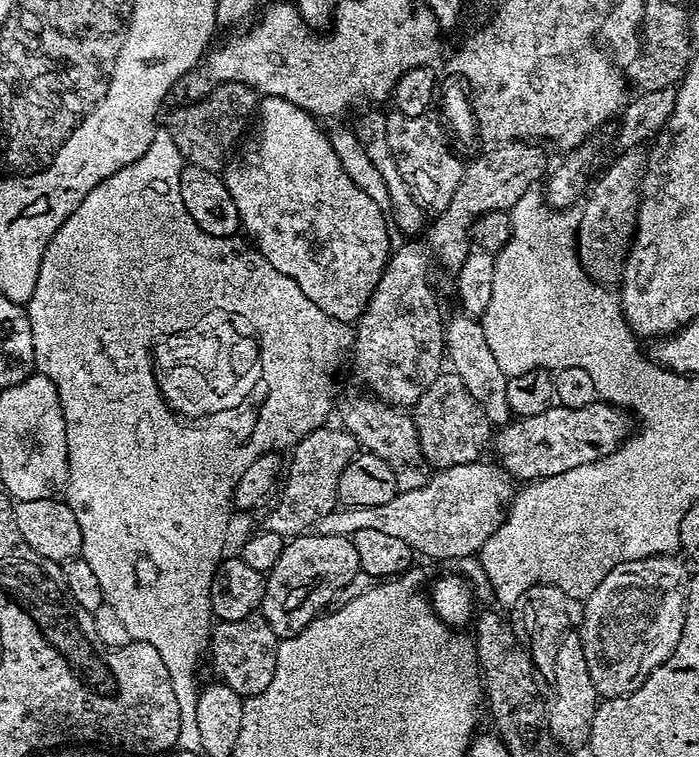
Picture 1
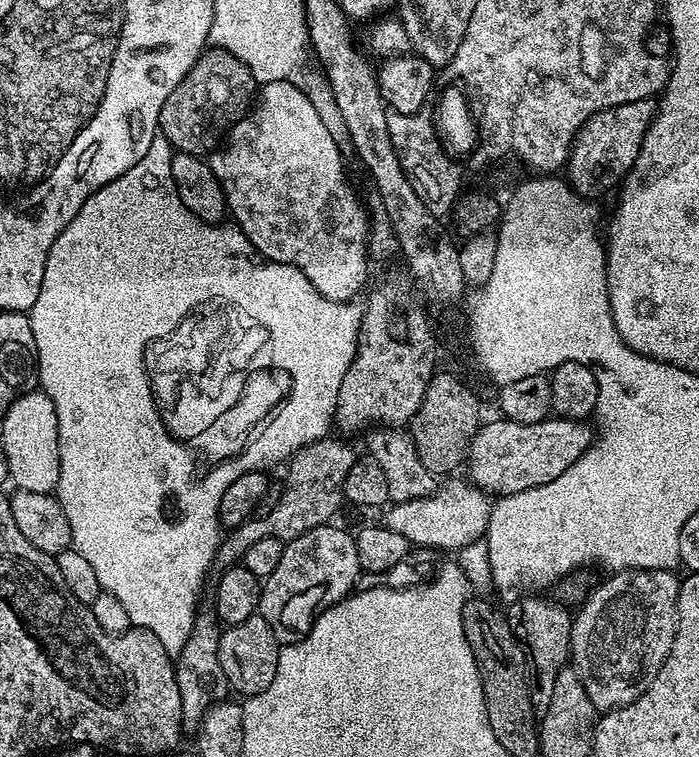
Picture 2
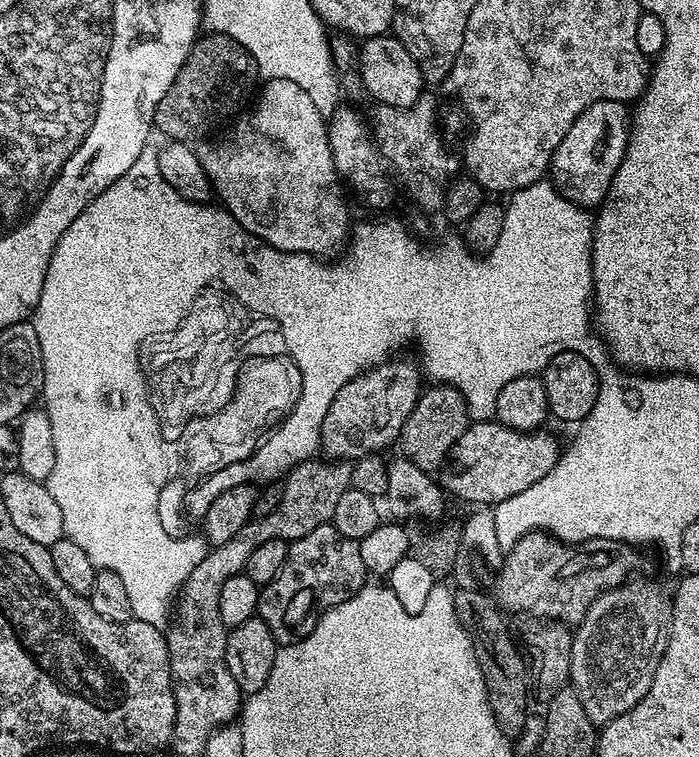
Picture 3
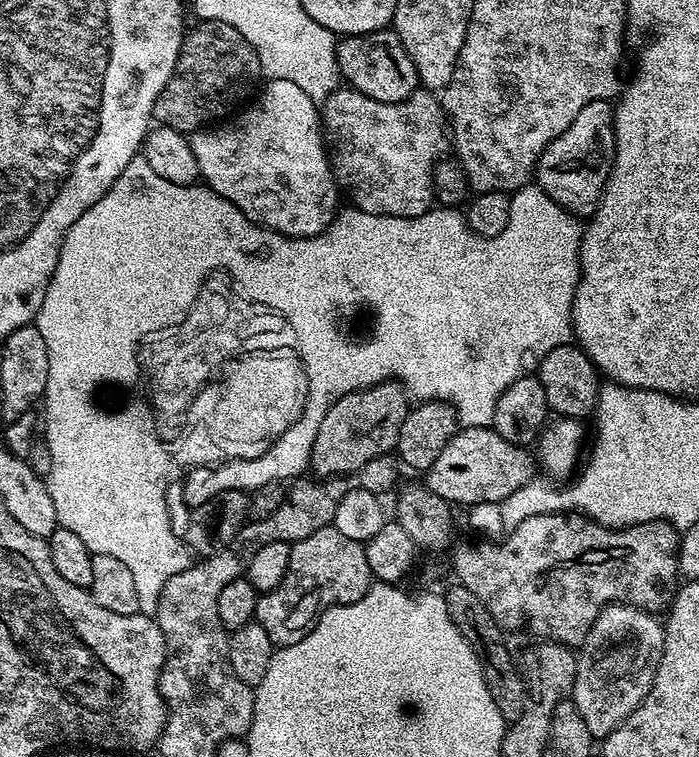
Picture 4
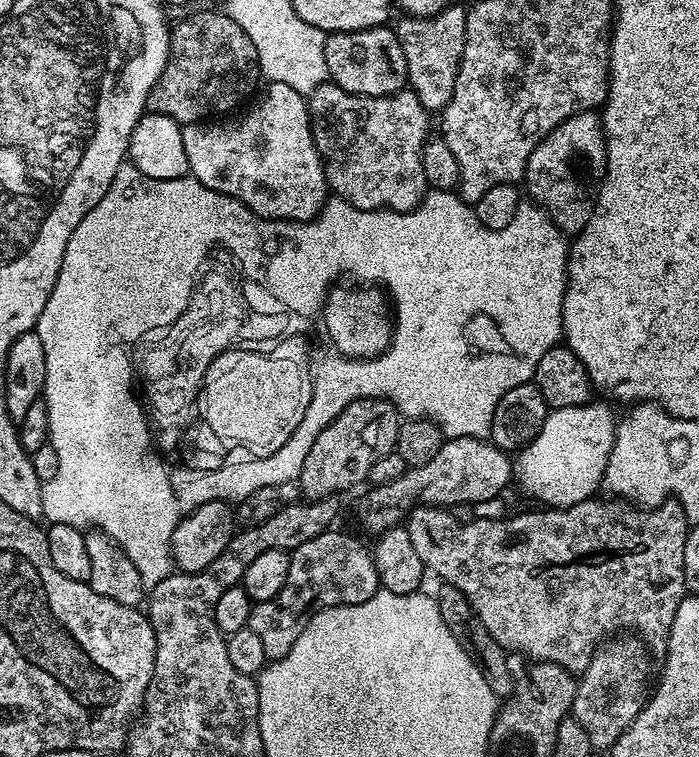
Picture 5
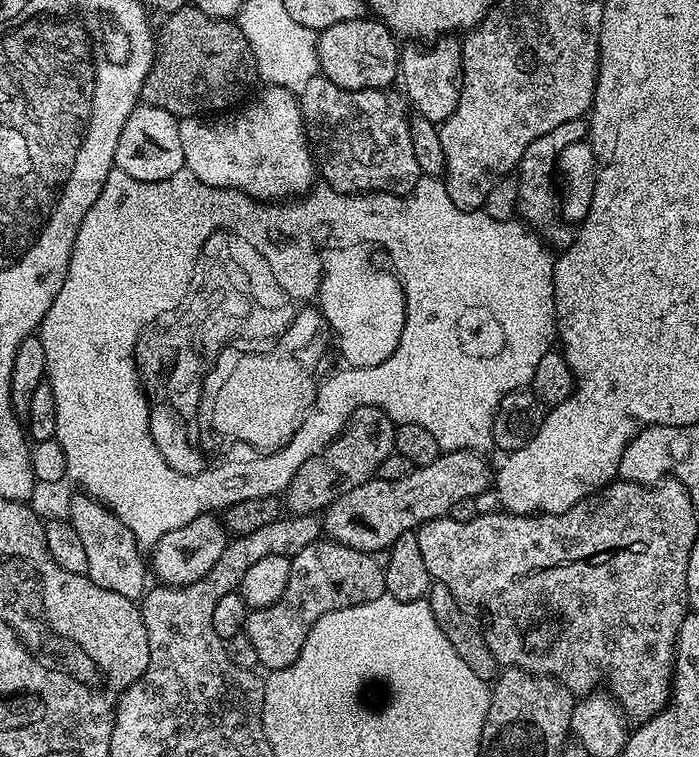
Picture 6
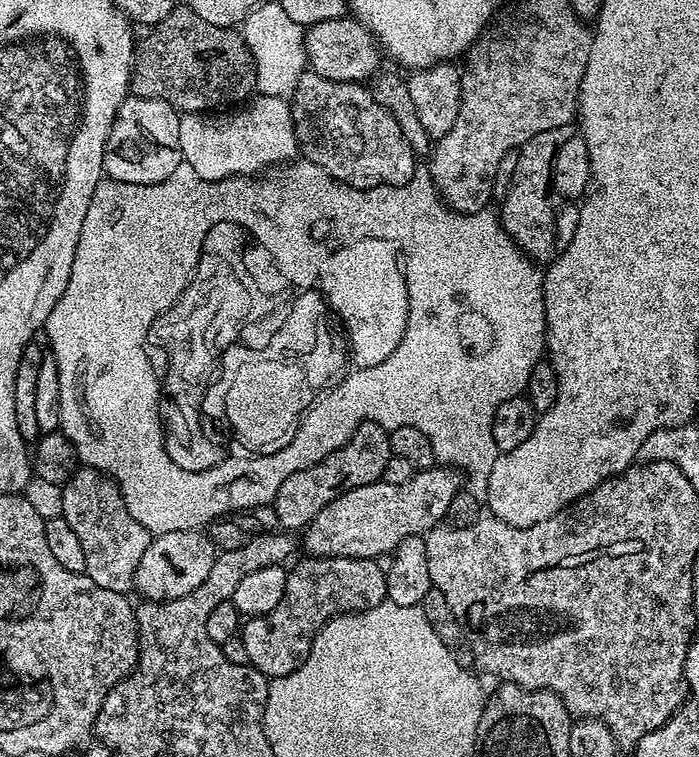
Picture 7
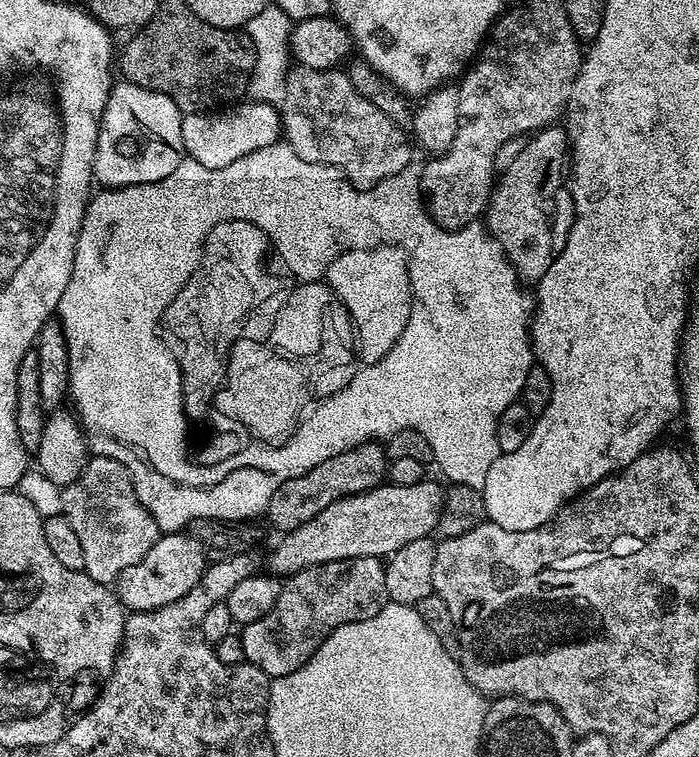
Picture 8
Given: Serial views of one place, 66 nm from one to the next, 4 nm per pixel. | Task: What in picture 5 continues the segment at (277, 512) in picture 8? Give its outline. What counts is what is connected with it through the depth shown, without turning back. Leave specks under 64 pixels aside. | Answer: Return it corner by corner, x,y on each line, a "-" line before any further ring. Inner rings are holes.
382,398
355,400
318,434
298,481
298,492
304,500
321,500
327,496
339,497
347,488
356,488
367,481
370,466
378,458
396,451
396,439
402,417
390,401

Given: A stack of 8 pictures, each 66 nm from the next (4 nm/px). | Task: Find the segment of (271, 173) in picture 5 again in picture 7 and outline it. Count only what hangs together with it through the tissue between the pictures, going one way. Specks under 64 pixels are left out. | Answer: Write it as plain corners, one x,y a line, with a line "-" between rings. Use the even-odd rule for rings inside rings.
261,96
249,99
243,106
233,107
231,110
220,110
215,114
212,112
186,112
180,116
178,122
178,146
184,155
183,163
190,166
190,170
194,170
194,174
198,174
198,178
203,180
227,180
229,176
251,176
253,174
263,173
265,170
275,169
277,166
284,166
289,163
298,152
296,135
294,134
294,122
292,121
291,103
283,96

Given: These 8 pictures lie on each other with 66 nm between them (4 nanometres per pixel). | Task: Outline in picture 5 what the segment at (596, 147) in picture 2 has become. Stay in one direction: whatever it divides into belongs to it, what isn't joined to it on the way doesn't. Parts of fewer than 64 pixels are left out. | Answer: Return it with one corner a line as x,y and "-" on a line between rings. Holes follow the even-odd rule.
599,111
579,112
566,122
554,126
546,138
534,146
526,162
522,181
523,187
533,201
545,208
548,215
565,234
581,232
592,213
593,201
584,197
584,184
576,173
575,164
585,160
596,174
603,173
606,163
606,142
604,141
604,121

